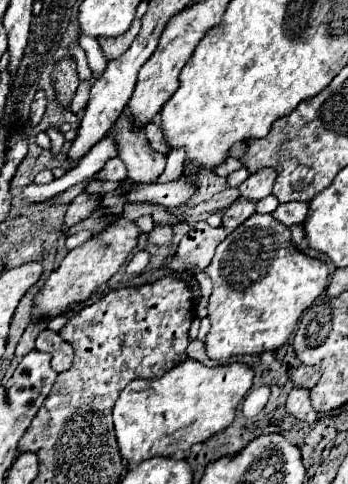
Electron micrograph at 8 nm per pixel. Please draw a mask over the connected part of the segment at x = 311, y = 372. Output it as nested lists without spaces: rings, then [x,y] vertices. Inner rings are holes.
[[[299,366],[293,374],[291,380],[295,386],[305,386],[305,388],[313,388],[319,382],[321,372],[315,366]]]

